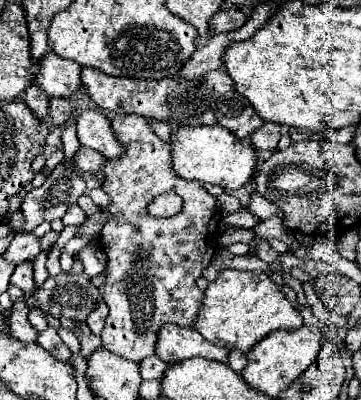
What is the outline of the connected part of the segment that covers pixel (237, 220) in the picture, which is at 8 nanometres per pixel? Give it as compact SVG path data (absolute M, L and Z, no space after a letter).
M242 208L236 213L223 216L221 222L225 222L225 228L253 228L259 222L259 218L255 218L249 210Z

